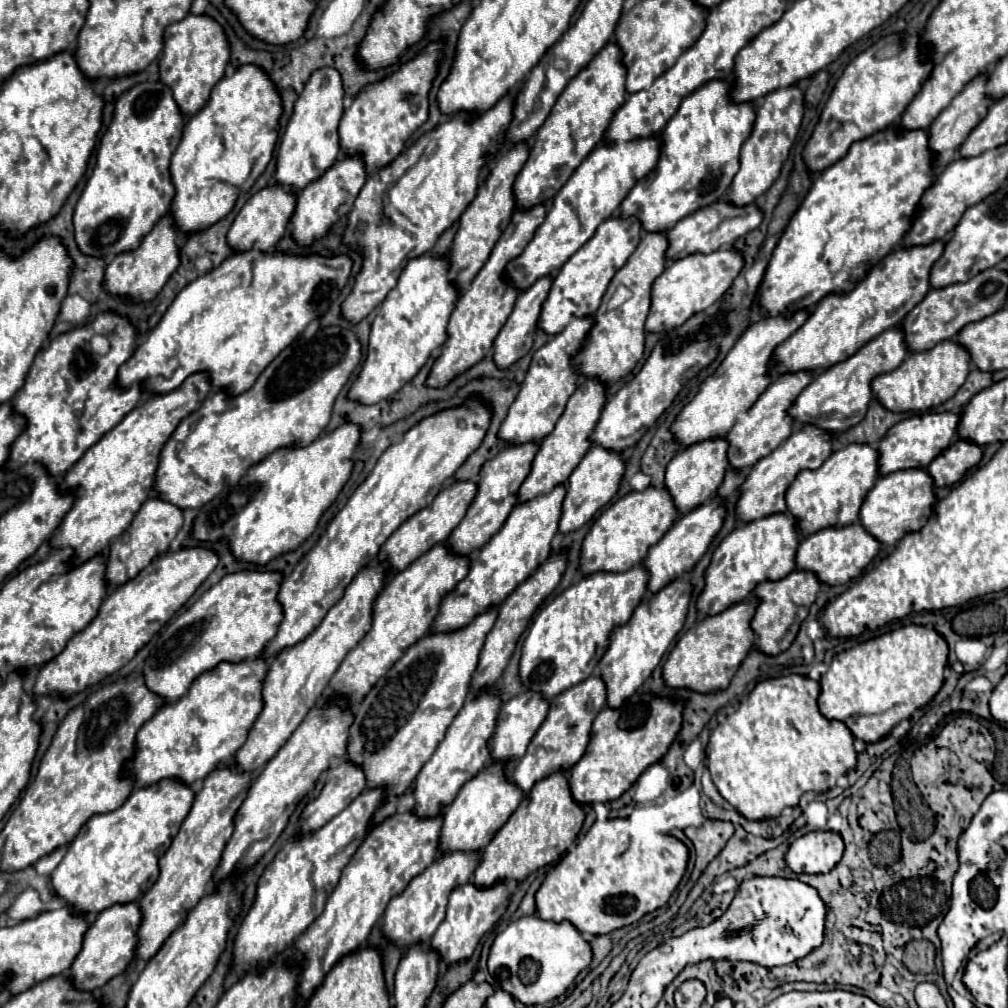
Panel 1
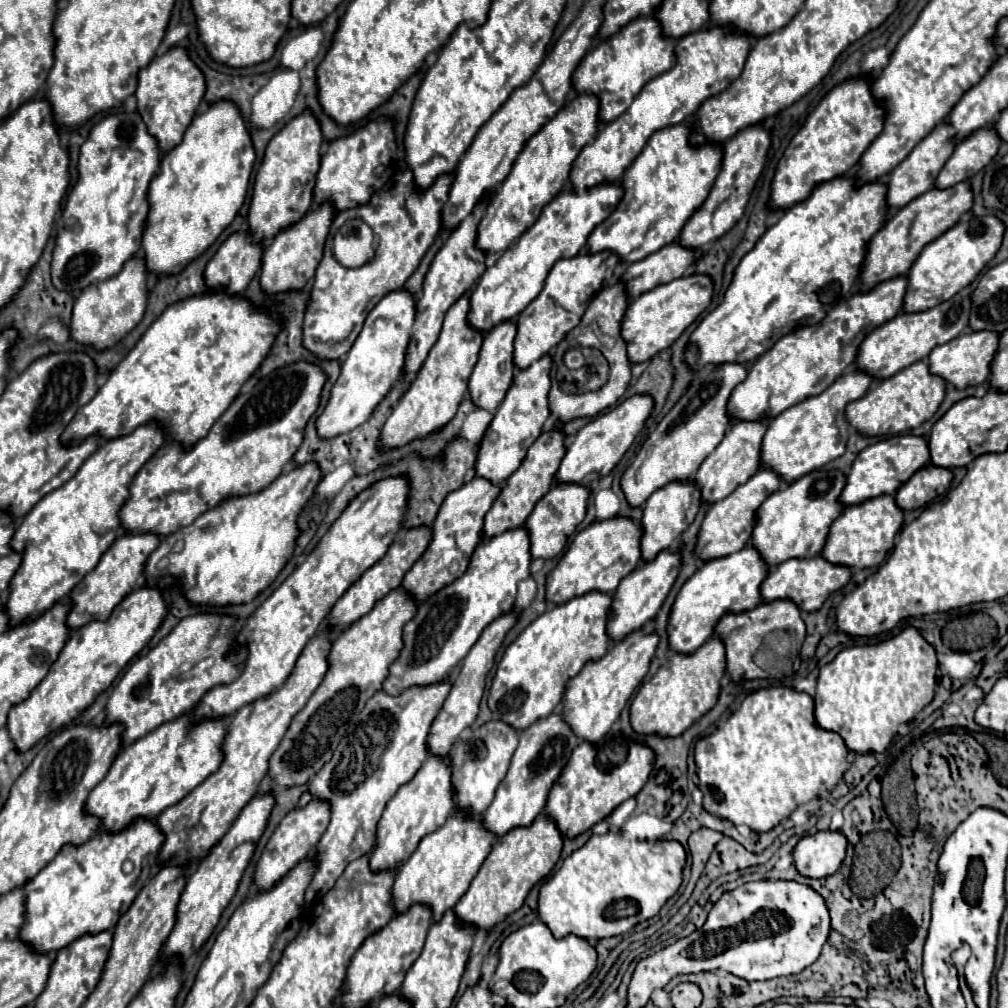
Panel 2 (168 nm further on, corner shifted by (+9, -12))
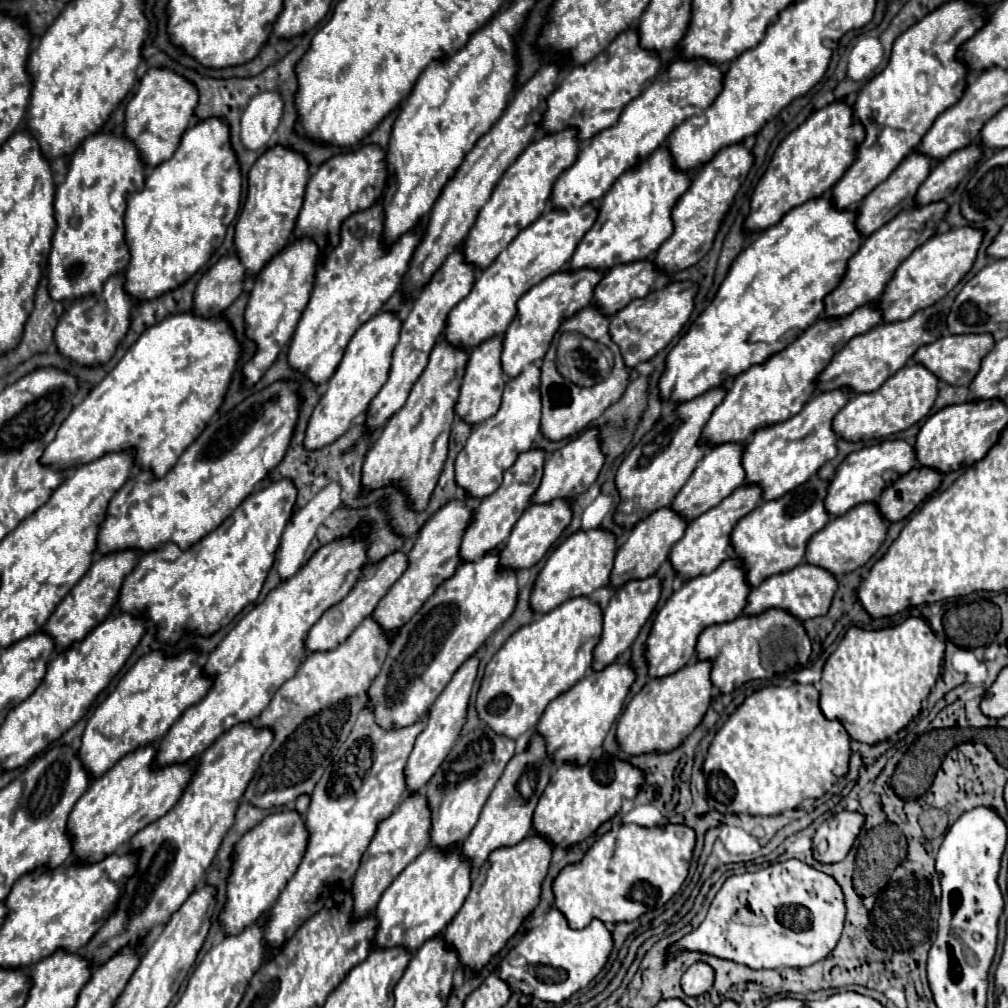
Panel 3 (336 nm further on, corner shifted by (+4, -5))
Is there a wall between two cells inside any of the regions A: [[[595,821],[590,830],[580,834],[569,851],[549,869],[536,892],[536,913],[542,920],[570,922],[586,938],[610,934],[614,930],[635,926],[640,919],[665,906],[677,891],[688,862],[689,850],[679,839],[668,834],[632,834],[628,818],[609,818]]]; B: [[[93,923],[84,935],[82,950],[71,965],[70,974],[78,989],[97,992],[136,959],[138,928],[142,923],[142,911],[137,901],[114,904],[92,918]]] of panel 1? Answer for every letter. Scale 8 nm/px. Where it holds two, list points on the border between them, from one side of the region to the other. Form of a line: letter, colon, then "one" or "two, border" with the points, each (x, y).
A: one
B: one

